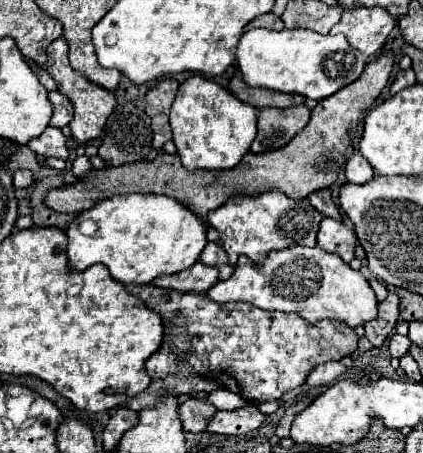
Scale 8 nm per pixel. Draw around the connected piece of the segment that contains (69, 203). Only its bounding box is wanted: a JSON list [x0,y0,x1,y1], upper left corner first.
[46,50,394,218]

